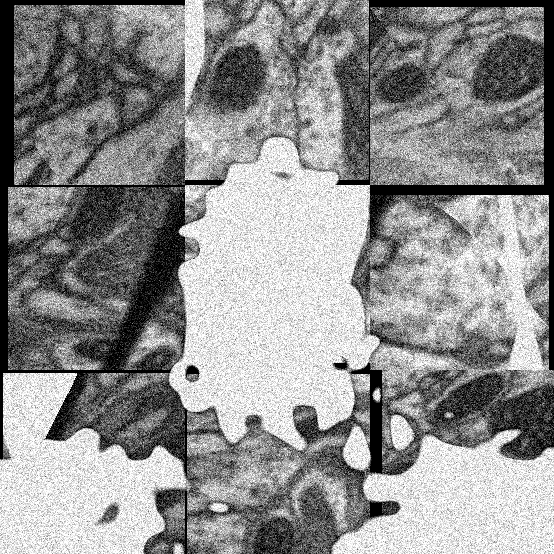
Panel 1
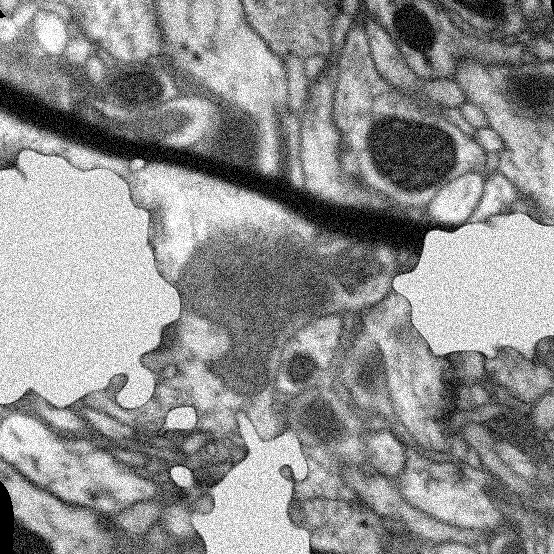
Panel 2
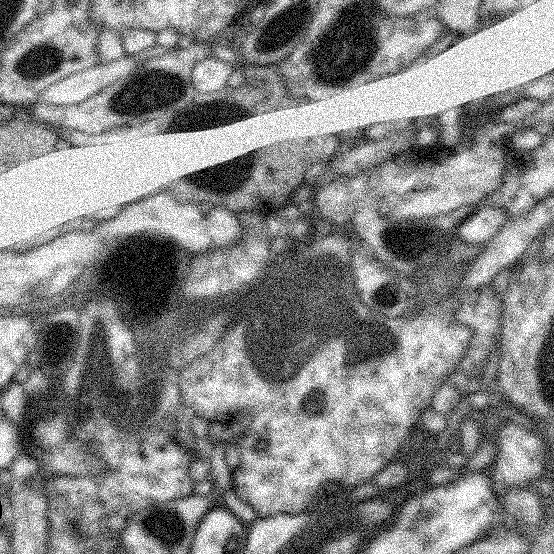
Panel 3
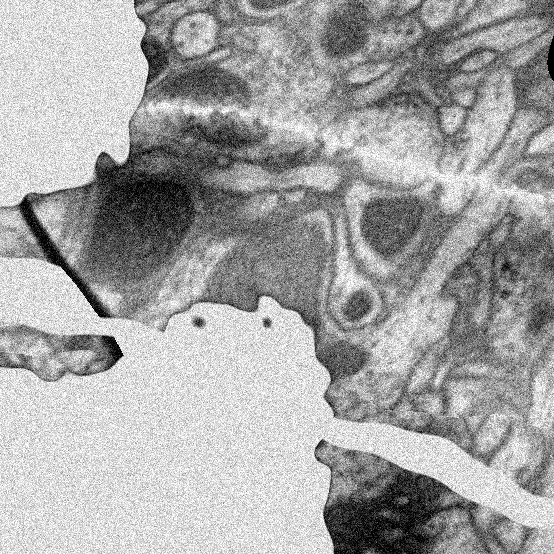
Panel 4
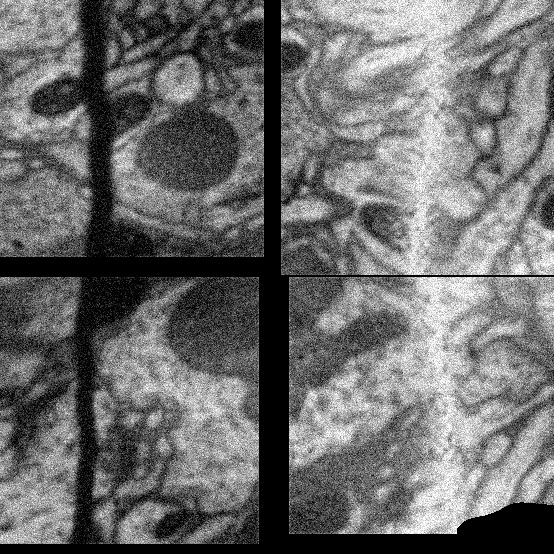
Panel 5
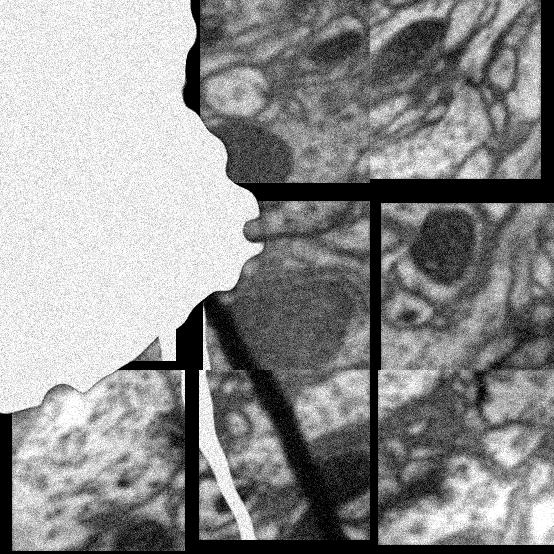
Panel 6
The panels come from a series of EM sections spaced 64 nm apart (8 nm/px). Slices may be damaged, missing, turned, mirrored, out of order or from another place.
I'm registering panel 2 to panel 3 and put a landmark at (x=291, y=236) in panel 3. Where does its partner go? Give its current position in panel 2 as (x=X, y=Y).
(x=359, y=260)

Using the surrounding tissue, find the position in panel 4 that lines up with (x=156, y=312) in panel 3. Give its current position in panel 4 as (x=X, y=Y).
(x=162, y=252)

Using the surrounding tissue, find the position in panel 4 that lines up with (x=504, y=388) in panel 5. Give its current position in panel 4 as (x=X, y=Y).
(x=513, y=430)

